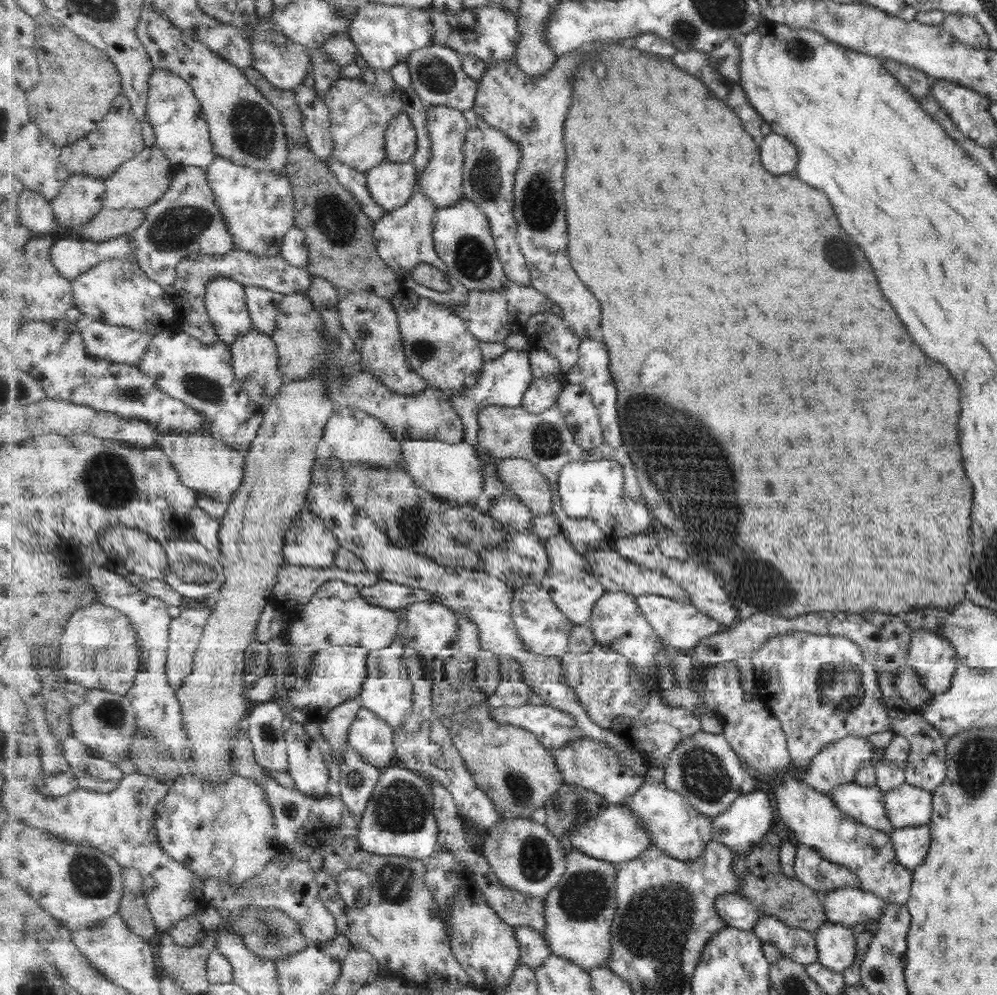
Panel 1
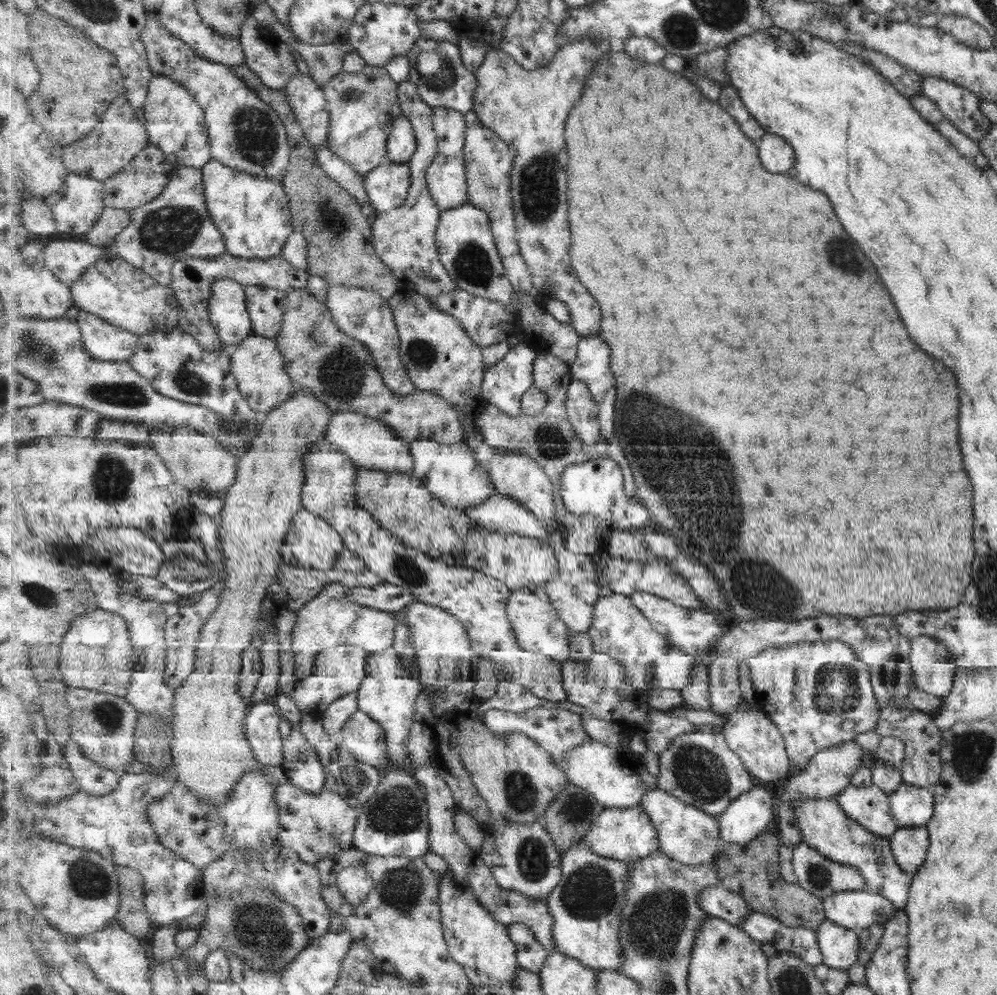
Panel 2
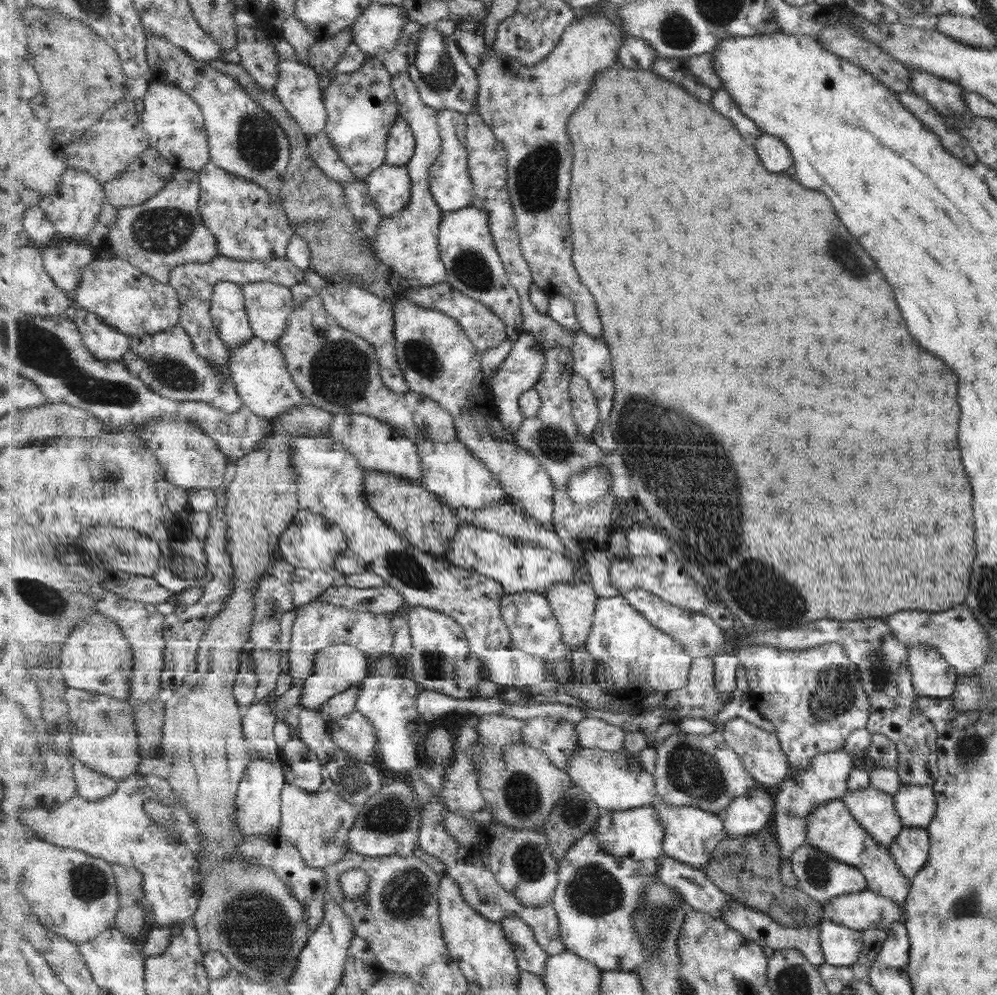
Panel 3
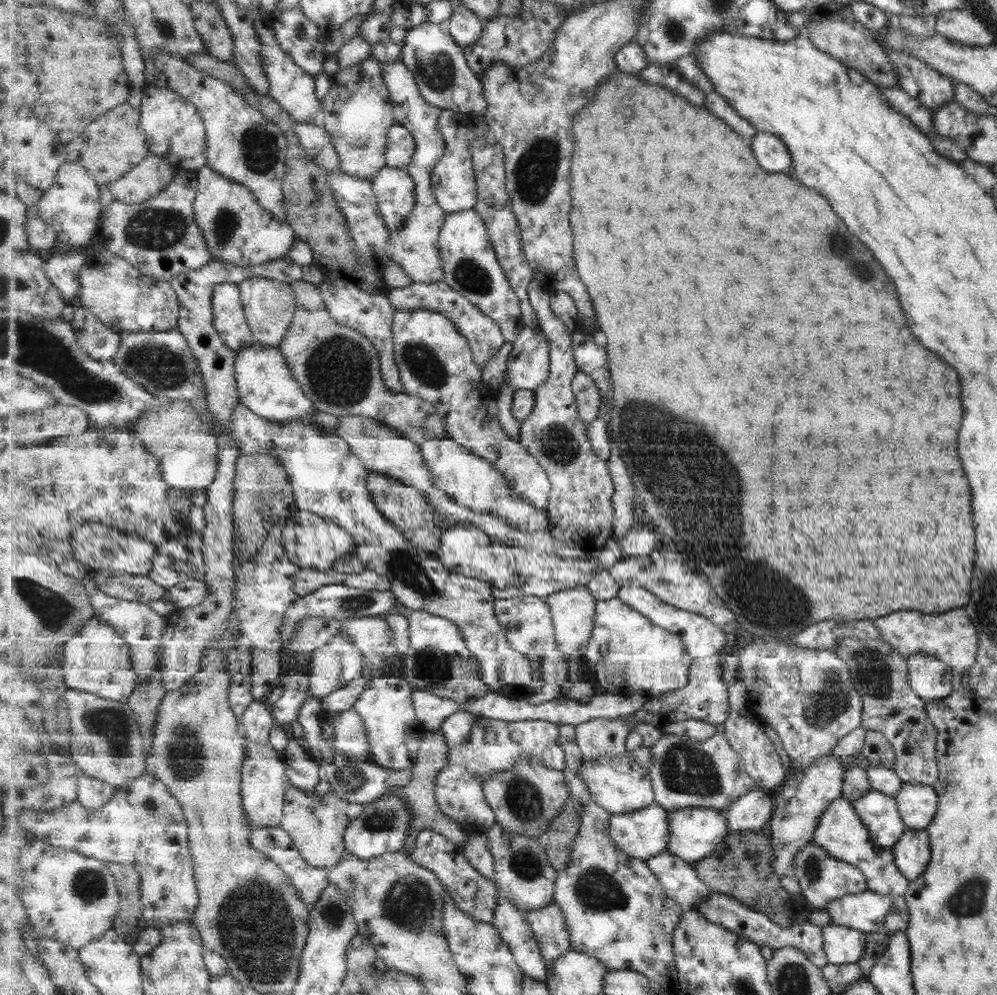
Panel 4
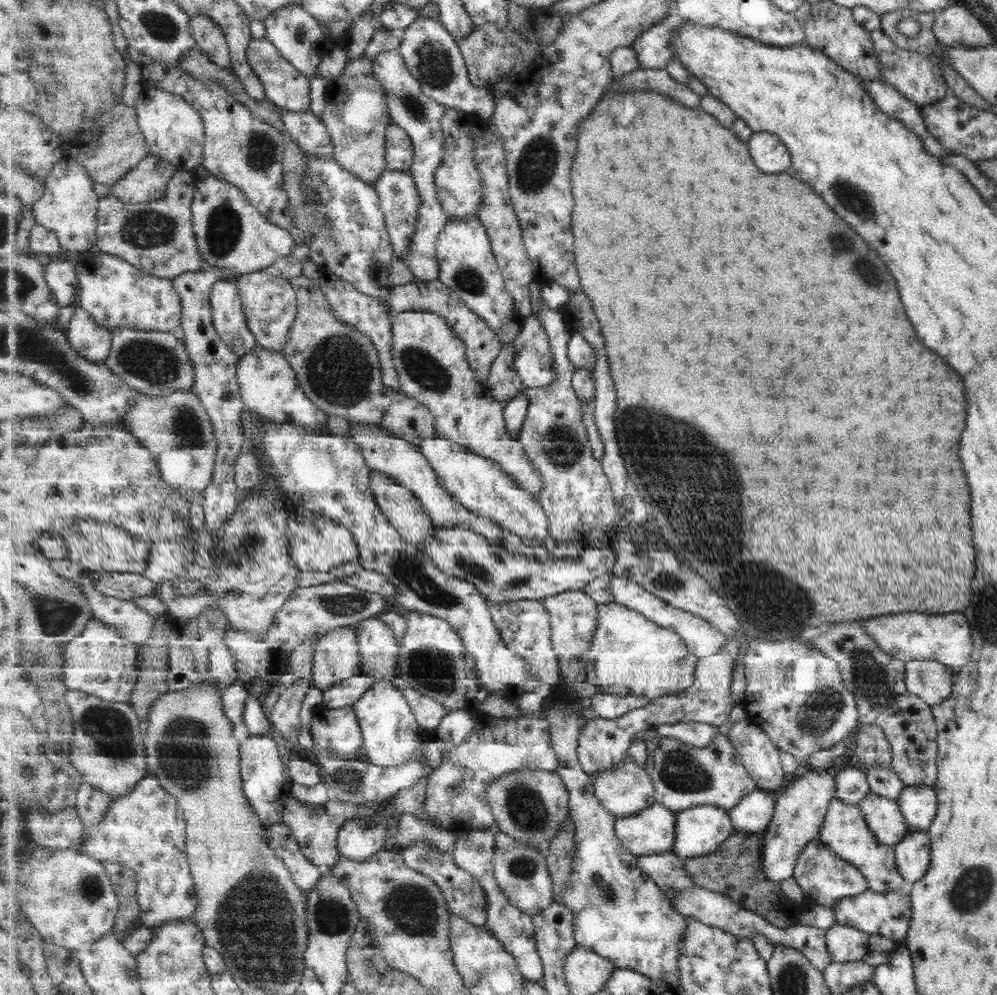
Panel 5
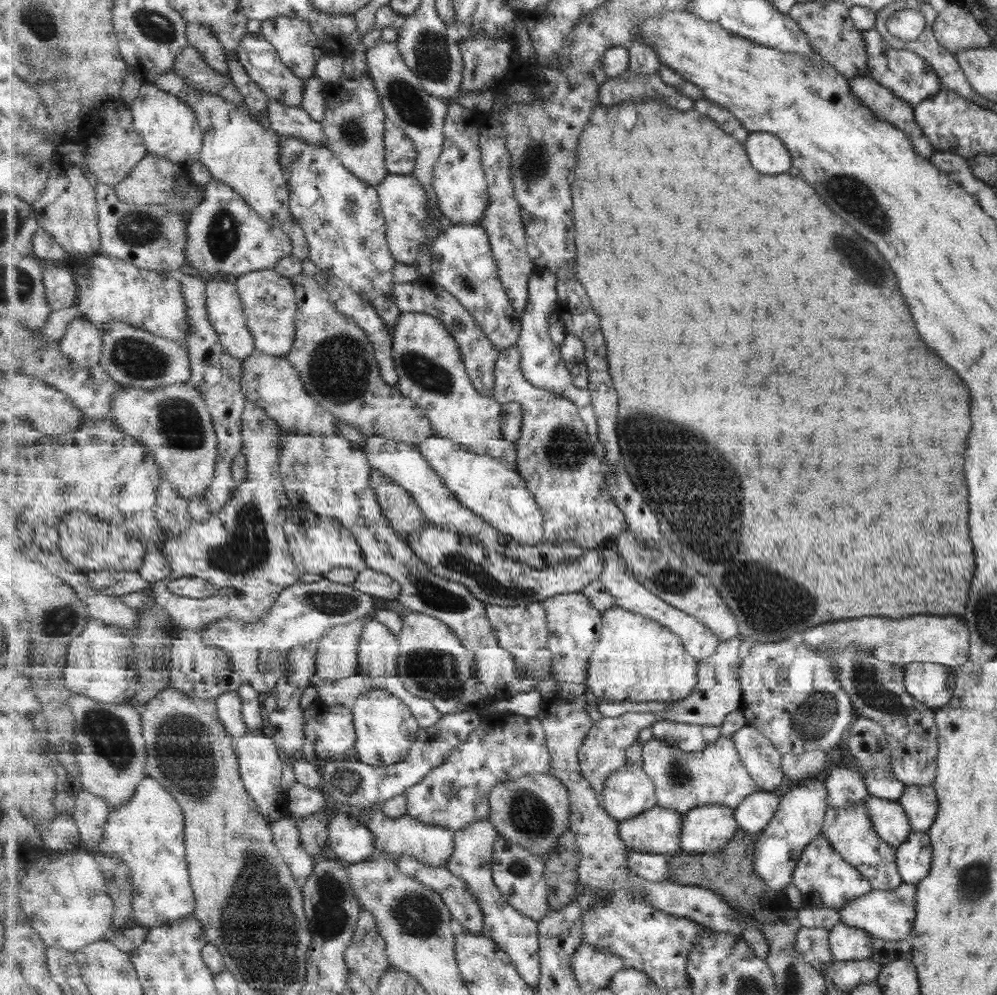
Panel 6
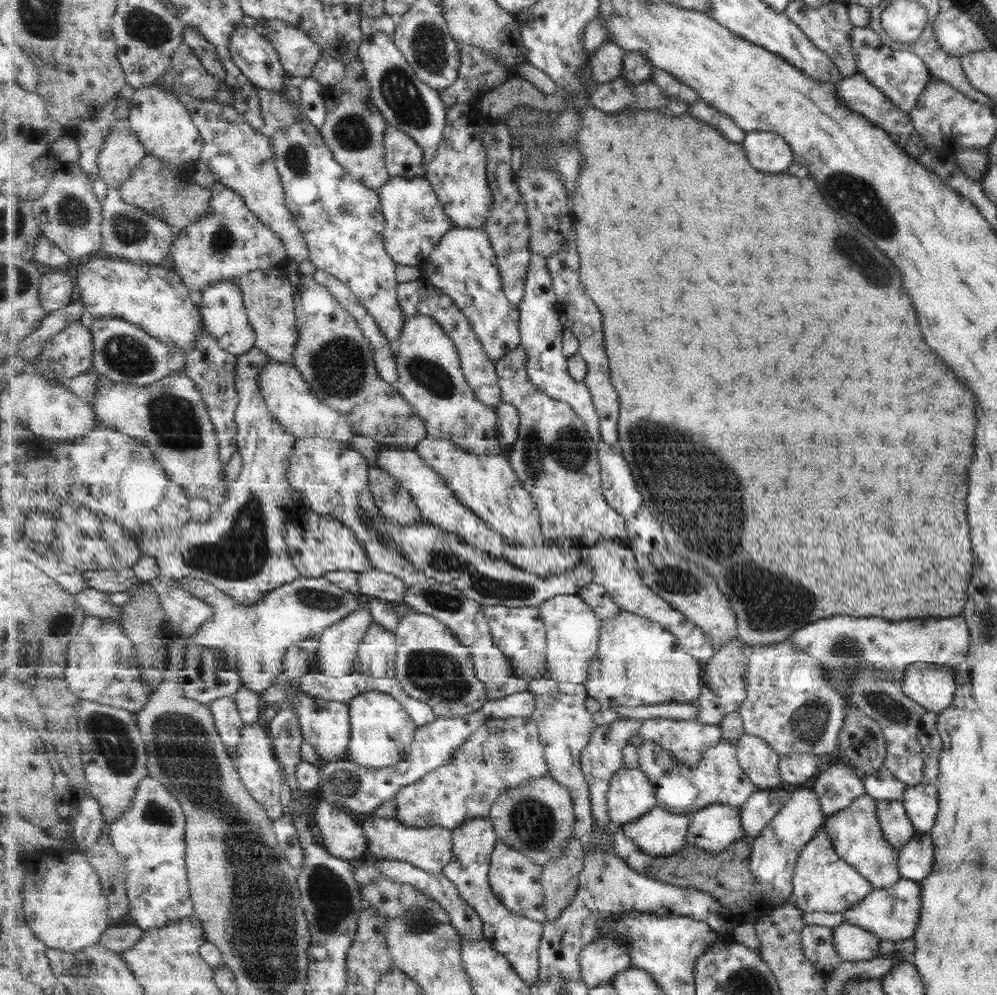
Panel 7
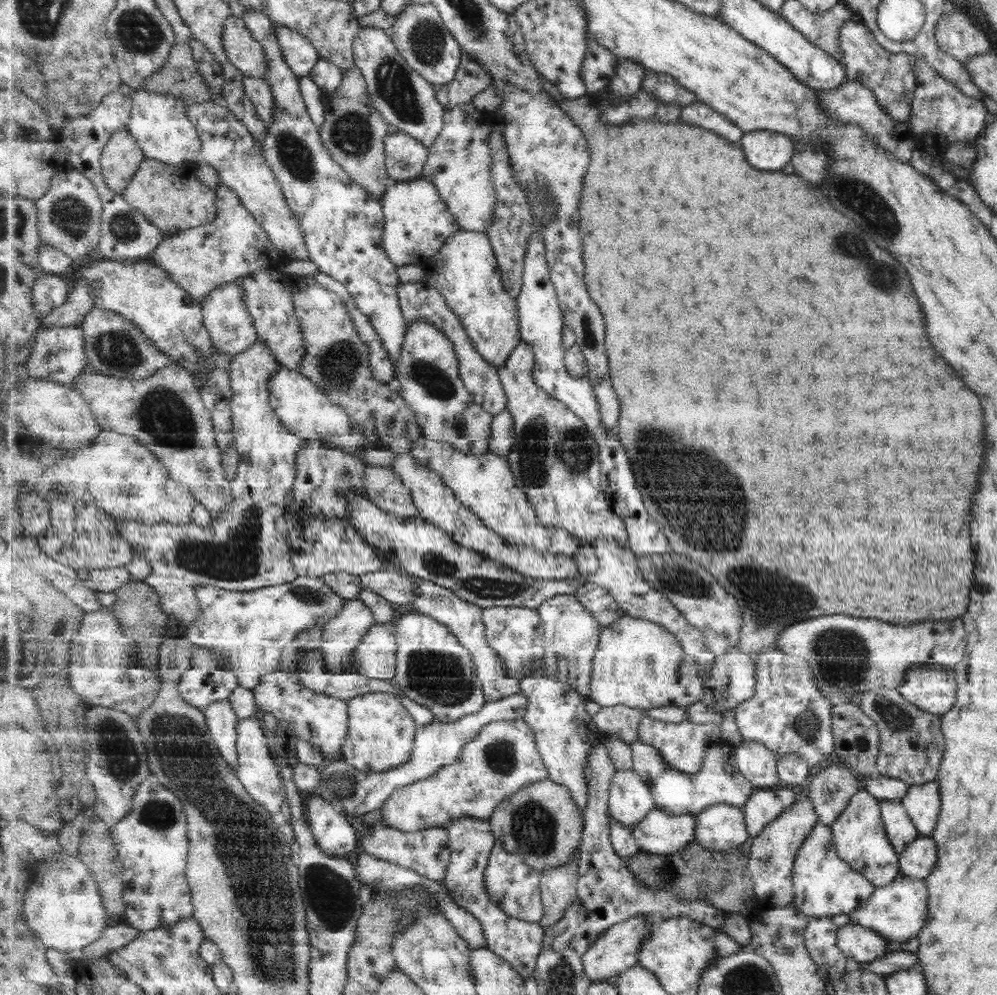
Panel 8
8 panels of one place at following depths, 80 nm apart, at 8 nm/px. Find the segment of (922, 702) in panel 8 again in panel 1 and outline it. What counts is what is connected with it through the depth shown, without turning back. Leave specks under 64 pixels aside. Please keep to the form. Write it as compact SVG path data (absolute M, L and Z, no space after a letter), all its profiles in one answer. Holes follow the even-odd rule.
M919 629L910 634L906 665L914 670L927 693L942 694L949 689L952 674L960 664L956 654L949 641Z

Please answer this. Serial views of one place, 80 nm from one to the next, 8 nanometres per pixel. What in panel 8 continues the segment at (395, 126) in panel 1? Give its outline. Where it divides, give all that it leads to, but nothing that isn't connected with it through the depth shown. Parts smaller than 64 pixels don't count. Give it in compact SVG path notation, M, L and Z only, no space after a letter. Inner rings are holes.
M394 130L385 140L386 168L393 182L422 178L428 162L428 148L413 135Z

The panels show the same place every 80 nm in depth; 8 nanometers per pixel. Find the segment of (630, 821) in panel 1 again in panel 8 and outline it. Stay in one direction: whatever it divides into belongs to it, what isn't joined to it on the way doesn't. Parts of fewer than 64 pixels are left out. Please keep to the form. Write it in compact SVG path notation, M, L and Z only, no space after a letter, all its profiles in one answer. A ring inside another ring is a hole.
M656 807L631 828L643 851L651 854L677 854L696 840L696 815L674 815Z

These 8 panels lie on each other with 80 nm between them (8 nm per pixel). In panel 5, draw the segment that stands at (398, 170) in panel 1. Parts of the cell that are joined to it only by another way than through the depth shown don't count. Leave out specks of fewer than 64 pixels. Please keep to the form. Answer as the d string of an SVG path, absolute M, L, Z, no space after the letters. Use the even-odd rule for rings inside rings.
M388 169L374 185L380 199L380 210L384 214L392 239L394 254L399 259L410 252L412 237L417 233L416 224L421 207L420 190L409 172Z

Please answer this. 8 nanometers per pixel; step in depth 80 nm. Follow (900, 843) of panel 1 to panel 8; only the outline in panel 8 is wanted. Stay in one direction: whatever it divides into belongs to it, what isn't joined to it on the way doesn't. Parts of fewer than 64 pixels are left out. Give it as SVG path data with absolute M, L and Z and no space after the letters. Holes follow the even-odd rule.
M917 836L905 845L898 856L899 873L923 880L935 866L936 846L930 837Z

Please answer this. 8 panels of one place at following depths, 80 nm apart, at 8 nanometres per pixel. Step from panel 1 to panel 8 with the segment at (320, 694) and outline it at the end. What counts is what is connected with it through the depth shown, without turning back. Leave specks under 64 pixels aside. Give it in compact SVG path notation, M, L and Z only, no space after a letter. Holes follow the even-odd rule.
M347 599L340 613L323 627L320 650L327 672L348 672L347 664L375 624L373 611L361 599Z

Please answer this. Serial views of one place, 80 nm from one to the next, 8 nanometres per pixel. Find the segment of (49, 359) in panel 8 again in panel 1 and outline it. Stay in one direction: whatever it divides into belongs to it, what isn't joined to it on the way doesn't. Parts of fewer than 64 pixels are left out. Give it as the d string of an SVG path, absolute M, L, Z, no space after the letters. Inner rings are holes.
M85 313L76 323L89 354L130 365L140 363L154 335L127 326L113 326Z

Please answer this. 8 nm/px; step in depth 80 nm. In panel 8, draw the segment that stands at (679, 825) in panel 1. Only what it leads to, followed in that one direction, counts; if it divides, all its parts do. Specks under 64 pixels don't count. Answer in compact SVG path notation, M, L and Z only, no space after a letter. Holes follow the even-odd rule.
M719 803L696 817L696 840L706 849L729 851L747 847L752 839L742 807Z

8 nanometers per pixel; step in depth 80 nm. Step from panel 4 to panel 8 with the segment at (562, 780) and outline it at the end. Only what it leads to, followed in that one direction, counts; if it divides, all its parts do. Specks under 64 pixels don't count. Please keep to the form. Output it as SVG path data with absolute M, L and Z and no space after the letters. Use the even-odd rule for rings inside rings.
M553 779L533 782L523 789L519 789L513 796L496 807L496 812L493 813L489 821L497 843L503 844L505 850L521 855L529 866L541 870L541 872L573 861L580 852L584 837L584 812L575 802L569 787L563 786Z

